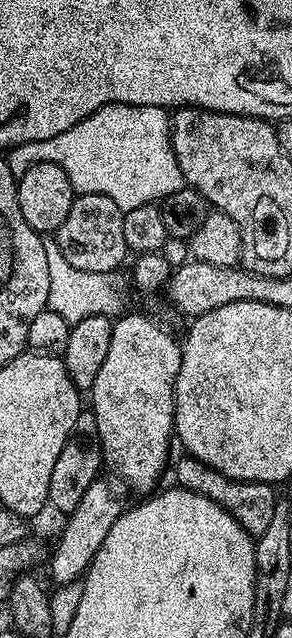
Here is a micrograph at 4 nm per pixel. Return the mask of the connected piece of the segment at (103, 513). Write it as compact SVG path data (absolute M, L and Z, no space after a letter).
M106 477L95 479L93 485L85 489L85 497L81 497L77 509L66 516L67 524L64 525L63 532L59 535L59 544L51 555L51 575L56 579L56 584L68 584L78 580L86 572L97 549L101 549L101 541L105 541L109 529L113 529L113 521L117 521L117 517L123 514L125 502L119 496L120 484L115 483L110 483Z

